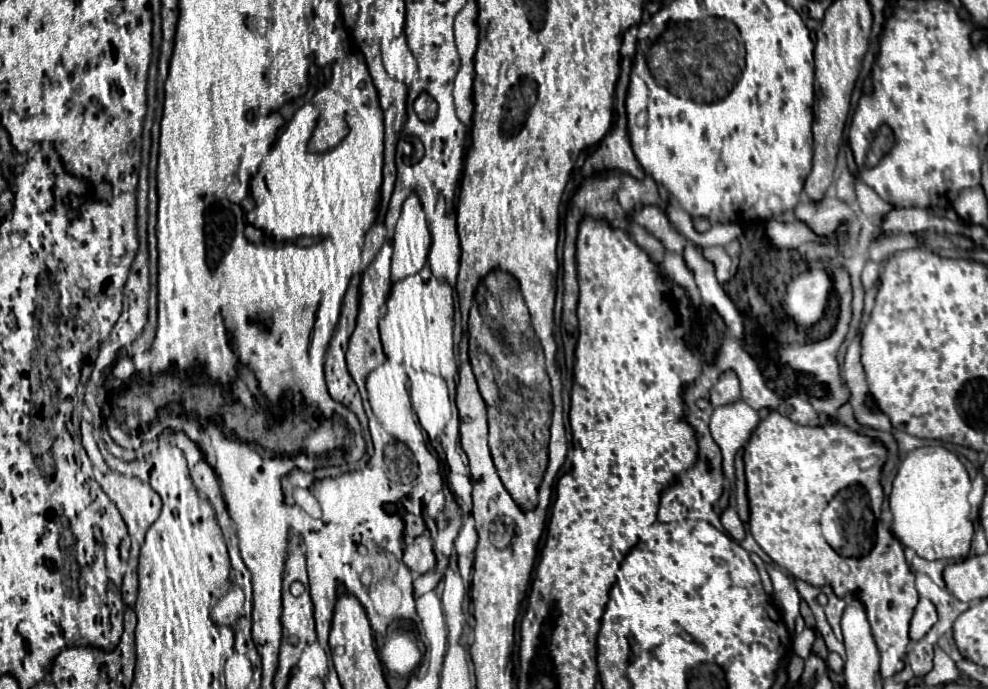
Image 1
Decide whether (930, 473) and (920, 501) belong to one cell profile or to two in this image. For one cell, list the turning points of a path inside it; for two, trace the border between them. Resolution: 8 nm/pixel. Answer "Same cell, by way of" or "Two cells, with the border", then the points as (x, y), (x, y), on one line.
Same cell, by way of (929, 487)

